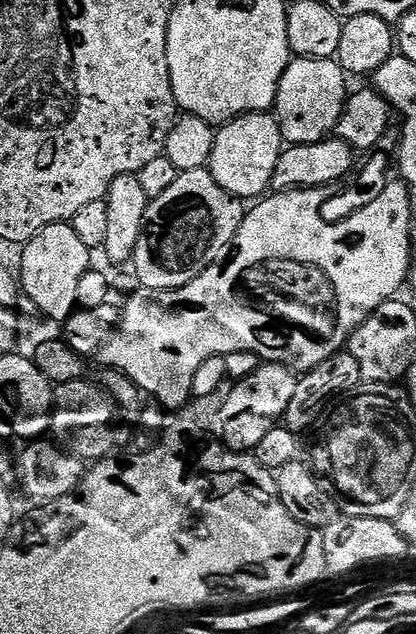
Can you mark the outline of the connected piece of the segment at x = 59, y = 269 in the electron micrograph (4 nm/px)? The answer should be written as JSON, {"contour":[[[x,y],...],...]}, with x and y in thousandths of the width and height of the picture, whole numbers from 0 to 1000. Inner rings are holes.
{"contour":[[[166,352],[108,358],[77,380],[63,382],[53,393],[55,407],[41,423],[53,461],[132,509],[159,506],[185,486],[185,451],[195,446],[195,434],[221,423],[221,394],[195,383],[185,364],[175,364]]]}

